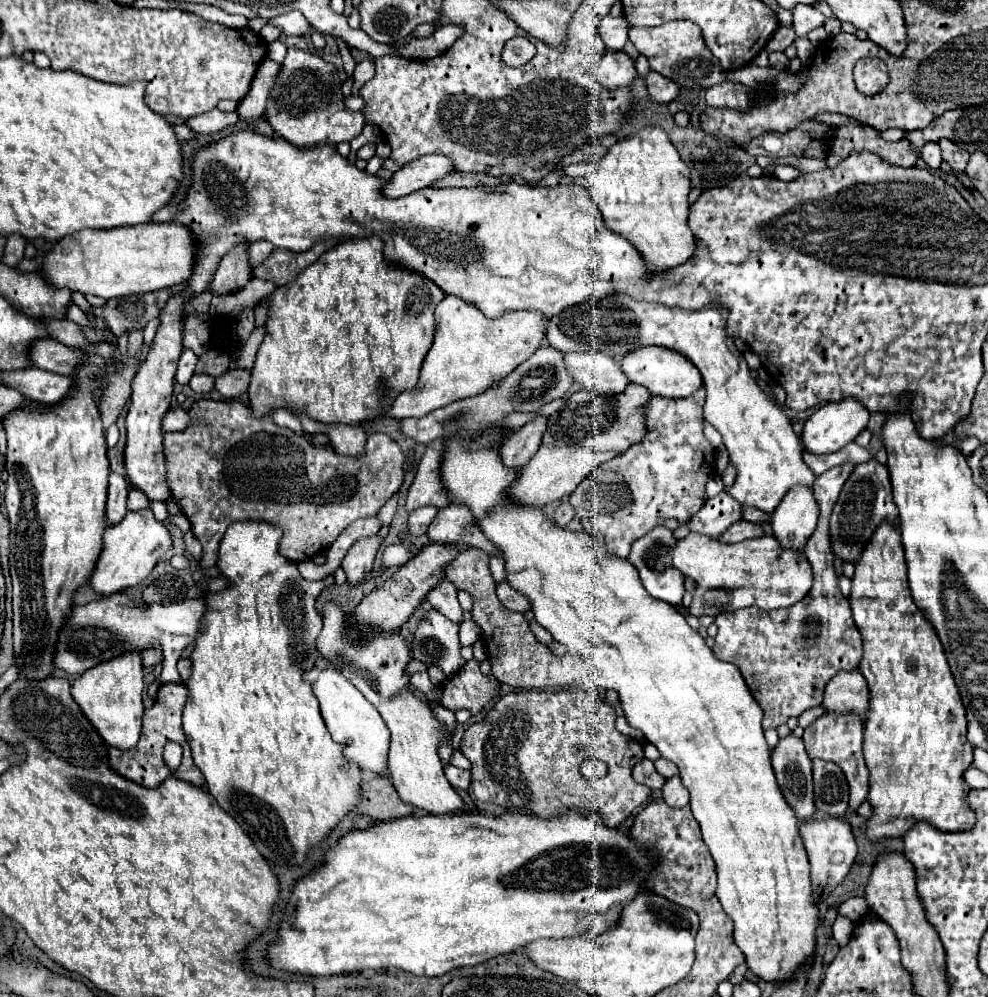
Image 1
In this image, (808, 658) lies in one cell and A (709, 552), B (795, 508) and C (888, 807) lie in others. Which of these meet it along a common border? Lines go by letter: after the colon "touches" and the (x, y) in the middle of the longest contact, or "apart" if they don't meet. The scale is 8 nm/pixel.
A: touches (782, 607)
B: touches (817, 518)
C: touches (857, 629)

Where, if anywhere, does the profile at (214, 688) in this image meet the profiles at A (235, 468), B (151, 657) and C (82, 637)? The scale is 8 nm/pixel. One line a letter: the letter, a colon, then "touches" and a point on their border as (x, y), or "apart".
A: touches (262, 522)
B: apart
C: touches (201, 620)

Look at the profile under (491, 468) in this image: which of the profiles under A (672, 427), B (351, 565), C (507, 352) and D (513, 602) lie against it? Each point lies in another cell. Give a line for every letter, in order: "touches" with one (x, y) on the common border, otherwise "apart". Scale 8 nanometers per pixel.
A: touches (611, 554)
B: apart
C: apart
D: touches (520, 592)

